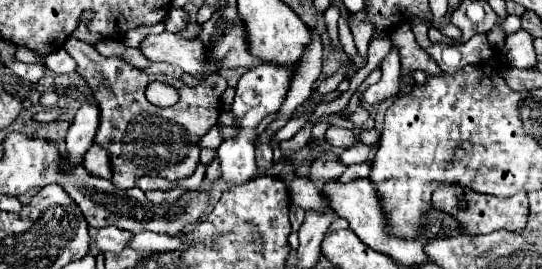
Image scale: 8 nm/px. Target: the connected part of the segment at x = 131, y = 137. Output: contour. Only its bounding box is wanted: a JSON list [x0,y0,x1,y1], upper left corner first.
[63,38,227,190]

